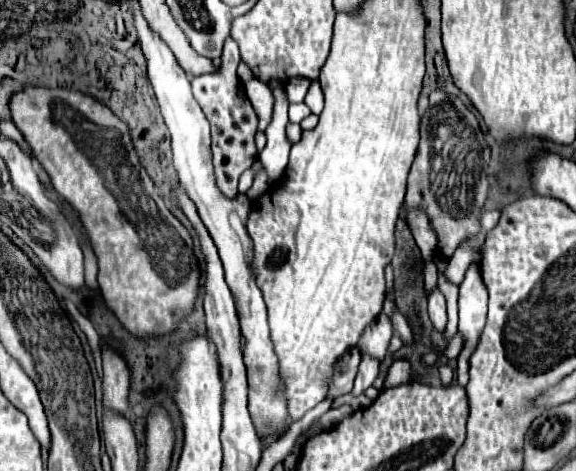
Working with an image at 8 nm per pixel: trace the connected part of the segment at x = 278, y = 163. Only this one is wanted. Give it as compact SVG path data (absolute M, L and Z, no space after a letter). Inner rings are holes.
M277 81L271 82L273 96L275 96L275 112L273 112L273 120L265 130L267 136L267 144L263 148L263 152L259 154L259 162L265 166L269 178L275 182L283 176L285 168L289 161L289 154L292 144L289 144L287 136L285 136L285 126L289 124L287 118L287 94L285 88Z

